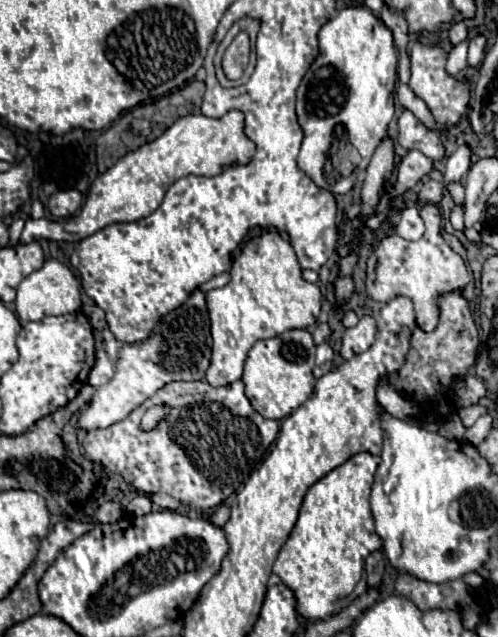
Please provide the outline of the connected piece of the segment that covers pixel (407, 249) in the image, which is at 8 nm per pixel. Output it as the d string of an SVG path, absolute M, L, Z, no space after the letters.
M424 204L420 216L426 224L426 234L418 242L408 242L398 234L388 234L376 244L372 258L376 258L374 272L366 276L368 296L376 302L390 302L394 296L408 296L418 314L418 326L432 332L438 322L438 296L468 284L468 270L464 260L444 242L440 228L442 218L436 204Z

